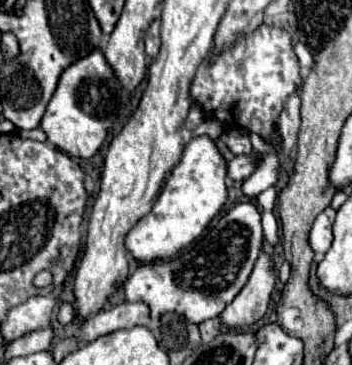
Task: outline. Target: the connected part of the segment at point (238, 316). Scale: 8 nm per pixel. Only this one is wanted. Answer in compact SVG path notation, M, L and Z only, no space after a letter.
M265 244L247 284L225 308L225 312L221 314L221 322L225 322L229 328L241 328L257 322L267 312L275 282L277 274L273 268L271 246Z

